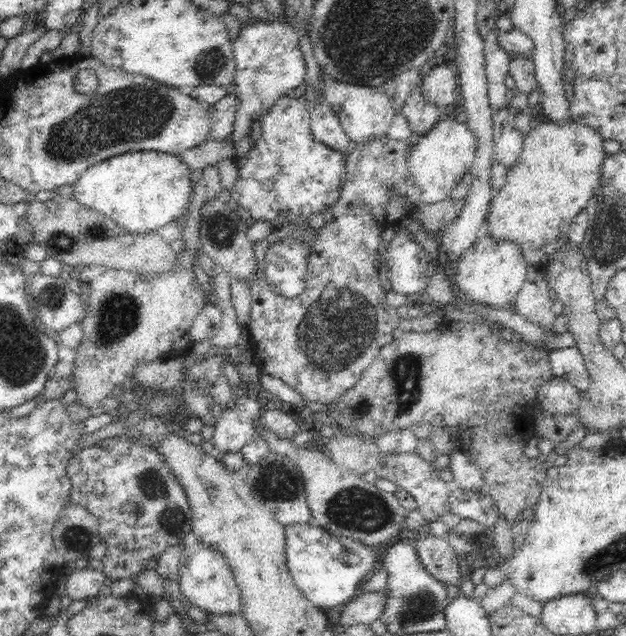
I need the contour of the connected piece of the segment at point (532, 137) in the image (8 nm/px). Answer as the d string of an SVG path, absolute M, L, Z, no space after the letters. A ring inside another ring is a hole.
M539 119L539 125L534 129L531 128L530 131L524 136L524 143L522 147L522 152L517 158L517 161L508 167L508 174L506 177L505 185L502 185L499 193L492 197L492 201L489 204L489 211L486 217L487 220L487 233L491 237L494 237L497 241L514 241L521 248L524 255L524 260L527 265L535 265L539 261L549 261L551 255L555 251L559 251L563 245L568 243L568 237L570 232L570 225L572 224L573 218L581 211L586 210L588 206L592 205L592 199L594 198L595 189L599 186L601 179L601 168L603 165L603 160L607 157L607 152L603 149L603 136L599 135L599 132L588 125L581 125L573 120L565 125L559 125L558 123L551 123L550 120Z

